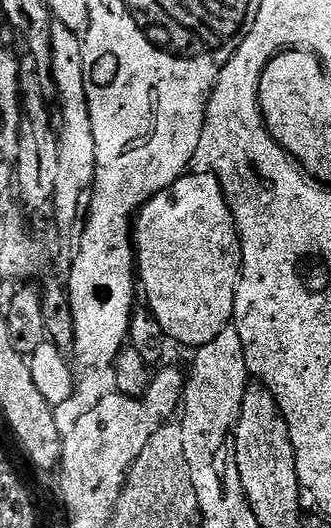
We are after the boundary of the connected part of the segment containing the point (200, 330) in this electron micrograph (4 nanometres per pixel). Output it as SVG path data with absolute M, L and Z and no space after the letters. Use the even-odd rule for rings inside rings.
M207 170L202 171L184 174L180 180L173 182L168 188L158 192L156 196L152 196L151 200L139 209L133 220L133 243L137 251L137 280L141 285L142 295L143 292L147 295L146 307L161 324L167 338L172 341L175 339L179 344L188 344L191 350L201 349L209 342L213 342L213 338L217 338L217 334L221 334L221 330L225 330L232 323L235 315L235 295L243 270L243 247L239 241L239 230L235 225L231 207L227 205L227 195L223 193L223 186L214 174Z

